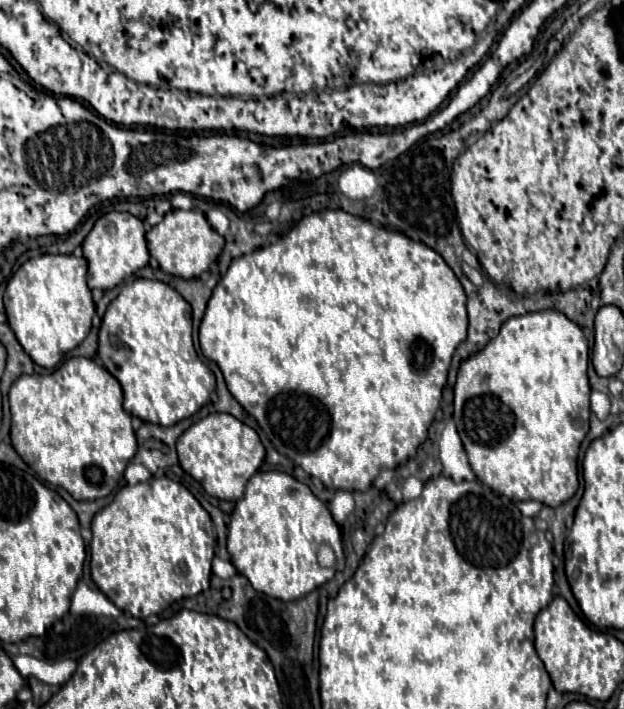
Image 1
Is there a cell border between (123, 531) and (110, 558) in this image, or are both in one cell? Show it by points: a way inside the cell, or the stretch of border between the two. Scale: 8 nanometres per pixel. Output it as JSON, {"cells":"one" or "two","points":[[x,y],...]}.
{"cells":"one","points":[[106,544],[108,551]]}

